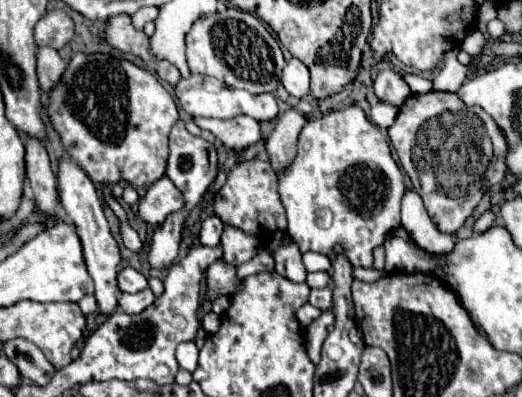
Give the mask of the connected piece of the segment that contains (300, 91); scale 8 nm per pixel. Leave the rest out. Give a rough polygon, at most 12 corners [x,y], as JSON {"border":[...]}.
{"border":[[298,58],[282,72],[282,86],[294,100],[308,94],[310,72]]}

